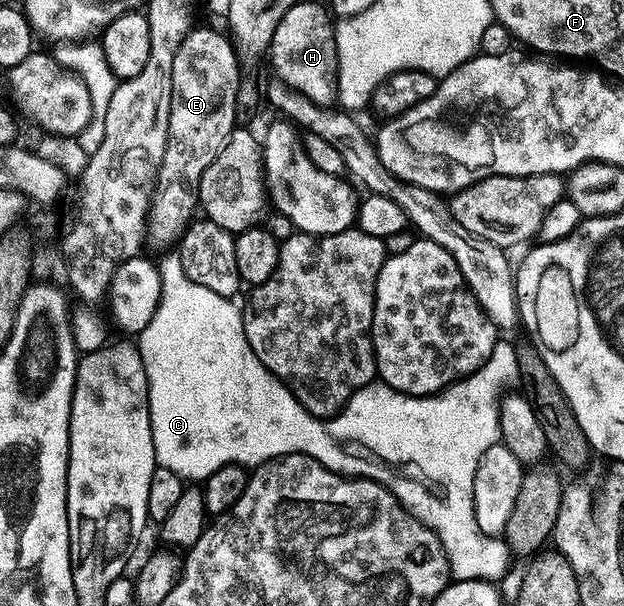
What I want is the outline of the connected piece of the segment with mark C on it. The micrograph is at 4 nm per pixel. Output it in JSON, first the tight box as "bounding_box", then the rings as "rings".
{"bounding_box":[140,251,518,583],"rings":[[[170,251],[162,258],[157,258],[158,274],[162,283],[162,298],[156,309],[156,315],[144,327],[140,334],[140,352],[146,363],[146,377],[150,381],[150,418],[152,419],[152,443],[154,444],[155,462],[163,469],[172,470],[177,477],[181,477],[186,483],[204,483],[216,471],[229,465],[239,465],[241,467],[257,467],[263,465],[266,461],[271,461],[284,455],[293,453],[303,453],[312,459],[316,459],[325,469],[330,469],[334,473],[343,474],[351,479],[365,479],[367,481],[379,481],[400,504],[406,508],[411,515],[420,519],[422,523],[428,526],[437,534],[442,541],[442,546],[446,551],[446,558],[450,564],[450,575],[455,581],[488,581],[491,583],[501,582],[501,577],[510,569],[510,560],[512,554],[510,546],[501,538],[493,538],[484,535],[480,531],[480,523],[476,523],[474,514],[474,480],[476,479],[476,467],[488,451],[488,447],[499,444],[500,434],[498,431],[498,407],[500,404],[500,392],[498,385],[502,385],[506,380],[517,378],[518,376],[518,349],[510,346],[506,339],[499,339],[496,347],[492,347],[492,355],[480,366],[472,375],[462,377],[435,393],[433,397],[409,397],[407,393],[396,391],[392,387],[383,385],[381,380],[375,379],[366,385],[360,391],[348,399],[348,403],[334,414],[325,419],[314,417],[304,408],[298,400],[294,398],[294,393],[256,359],[256,351],[248,343],[248,335],[244,335],[244,323],[242,322],[242,309],[234,306],[231,298],[224,295],[216,295],[216,291],[208,291],[208,287],[200,287],[200,283],[192,283],[184,271],[184,263],[178,258],[177,252]]]}

